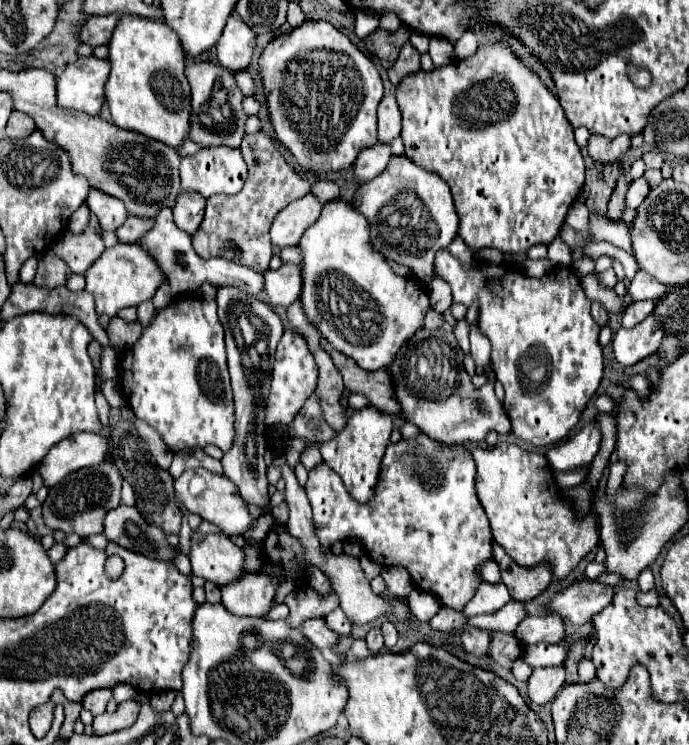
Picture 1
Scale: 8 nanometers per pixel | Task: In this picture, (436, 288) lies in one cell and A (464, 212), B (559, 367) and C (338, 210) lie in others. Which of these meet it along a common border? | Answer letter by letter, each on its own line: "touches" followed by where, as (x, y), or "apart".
A: apart
B: touches (448, 284)
C: touches (428, 296)

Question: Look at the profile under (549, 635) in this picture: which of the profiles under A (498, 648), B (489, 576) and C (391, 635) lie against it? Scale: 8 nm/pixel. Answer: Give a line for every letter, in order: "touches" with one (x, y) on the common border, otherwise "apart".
A: touches (517, 641)
B: apart
C: apart

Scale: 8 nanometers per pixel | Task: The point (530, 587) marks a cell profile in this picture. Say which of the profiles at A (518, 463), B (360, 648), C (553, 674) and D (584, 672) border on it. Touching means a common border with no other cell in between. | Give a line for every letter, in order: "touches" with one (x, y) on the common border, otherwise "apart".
A: touches (524, 565)
B: apart
C: apart
D: apart

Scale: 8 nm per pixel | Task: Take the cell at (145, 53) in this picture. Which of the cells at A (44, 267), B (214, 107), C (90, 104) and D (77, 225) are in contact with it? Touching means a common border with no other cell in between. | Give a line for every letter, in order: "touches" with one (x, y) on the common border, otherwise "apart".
A: apart
B: touches (189, 100)
C: touches (106, 79)
D: apart

